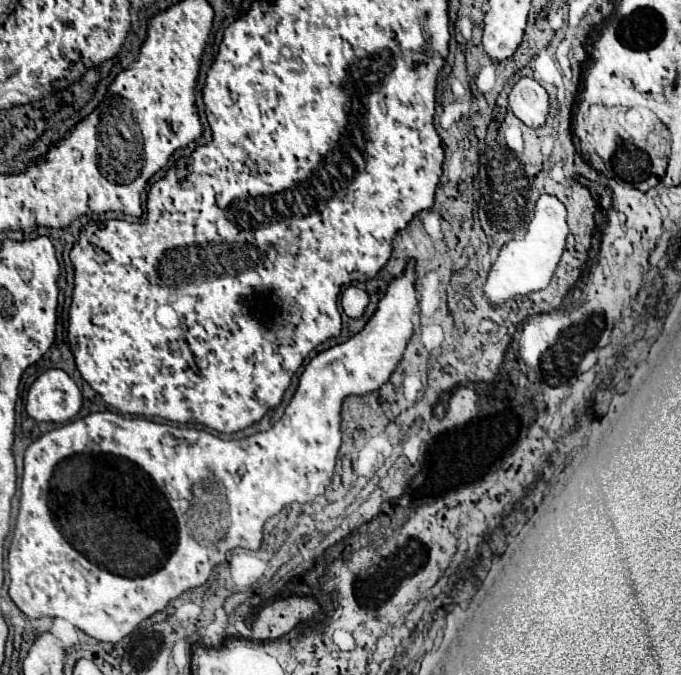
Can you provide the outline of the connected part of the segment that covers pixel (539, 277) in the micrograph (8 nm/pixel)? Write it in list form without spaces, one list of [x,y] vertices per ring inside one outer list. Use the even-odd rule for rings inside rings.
[[[540,196],[540,200],[536,202],[534,218],[524,238],[512,240],[506,246],[502,246],[496,262],[488,272],[488,280],[484,282],[484,288],[482,288],[488,304],[494,308],[502,308],[510,300],[516,300],[518,296],[544,290],[560,262],[566,236],[568,236],[568,224],[566,224],[564,204],[554,196]]]

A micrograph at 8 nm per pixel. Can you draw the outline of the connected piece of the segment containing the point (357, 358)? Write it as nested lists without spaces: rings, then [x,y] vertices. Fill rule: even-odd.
[[[410,262],[404,274],[390,282],[376,314],[362,332],[308,362],[284,416],[266,432],[240,440],[222,440],[206,430],[158,424],[116,412],[96,412],[54,428],[32,442],[24,454],[20,514],[8,554],[10,598],[14,604],[28,618],[64,618],[88,636],[114,644],[142,620],[164,610],[172,598],[202,586],[212,568],[224,562],[226,554],[236,546],[258,550],[264,522],[278,514],[284,504],[310,502],[324,494],[340,448],[342,402],[350,394],[362,396],[388,382],[412,336],[414,308],[414,262]],[[134,532],[140,536],[132,538]]]

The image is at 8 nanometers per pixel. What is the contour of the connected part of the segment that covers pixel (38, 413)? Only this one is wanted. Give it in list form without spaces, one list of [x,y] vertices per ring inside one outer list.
[[[64,370],[44,372],[28,392],[28,414],[38,422],[68,422],[82,408],[82,392]]]

